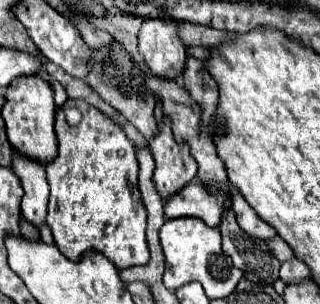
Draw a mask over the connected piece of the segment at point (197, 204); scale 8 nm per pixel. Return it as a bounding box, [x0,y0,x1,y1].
[163,181,227,227]

